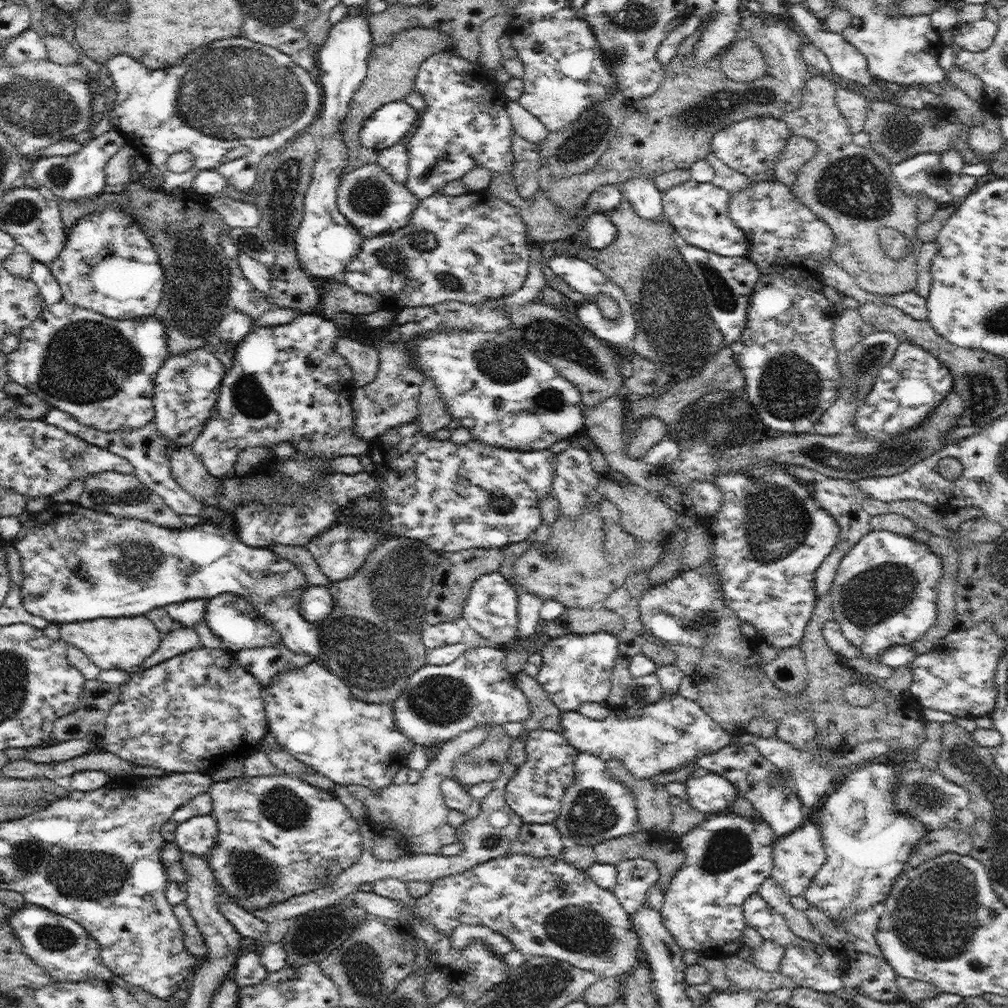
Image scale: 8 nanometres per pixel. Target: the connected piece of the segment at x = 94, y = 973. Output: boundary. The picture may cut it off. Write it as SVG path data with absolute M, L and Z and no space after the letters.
M32 903L13 909L8 922L21 940L23 951L56 981L79 983L100 978L111 982L114 974L103 963L98 941L78 922Z

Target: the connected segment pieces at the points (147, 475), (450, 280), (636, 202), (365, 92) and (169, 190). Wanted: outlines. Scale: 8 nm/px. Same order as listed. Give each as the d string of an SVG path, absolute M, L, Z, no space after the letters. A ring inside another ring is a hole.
M51 407L44 415L44 420L51 425L63 428L65 432L82 438L84 442L98 446L98 448L108 450L114 454L125 458L134 466L135 474L140 482L143 482L148 488L151 488L156 494L159 494L166 504L176 513L187 519L188 521L198 520L198 514L204 508L204 503L198 502L192 494L184 490L171 475L171 466L169 465L170 451L179 450L178 445L168 442L168 437L163 437L158 432L154 420L137 429L120 429L110 432L104 432L97 428L83 425L78 422L71 414L65 413L63 410Z
M486 189L480 192L468 192L461 196L447 196L443 193L437 193L419 202L419 206L414 210L412 218L410 222L408 222L408 226L399 229L396 233L365 238L362 242L360 252L357 252L357 255L346 264L340 279L356 292L372 296L372 298L381 305L383 310L394 314L408 307L418 308L420 306L440 305L454 301L464 302L464 304L482 304L482 302L487 300L496 300L510 296L512 293L515 293L516 290L522 288L529 271L529 254L531 253L532 246L534 246L534 243L528 243L526 230L528 230L526 229L526 222L523 221L520 213L518 213L518 209L506 203L506 201L494 197L494 195Z
M650 177L630 178L624 185L622 196L630 202L636 214L644 219L661 220L663 218L663 194L654 185L654 179Z
M422 26L403 30L397 36L393 36L392 40L389 44L373 45L370 59L367 59L366 78L352 97L348 112L340 127L343 143L348 151L348 164L344 167L341 177L356 170L357 167L377 162L378 152L365 147L360 142L360 130L363 129L364 121L388 102L398 101L415 90L415 78L420 65L429 56L447 50L453 43L452 37L445 32L440 32L437 28L424 28Z
M228 38L228 40L218 40L214 44L208 44L208 46L202 46L198 48L196 52L188 54L184 62L180 62L180 66L170 66L166 70L150 70L147 66L144 66L141 62L138 62L135 58L128 56L128 54L117 54L109 59L103 65L105 84L111 86L116 92L116 107L112 112L112 126L115 130L121 132L122 136L126 139L126 144L132 146L144 146L144 154L148 154L150 166L159 174L165 177L162 190L170 196L182 196L185 192L193 189L193 182L196 179L196 174L200 170L215 170L221 164L223 156L235 146L246 145L250 147L250 150L254 152L261 152L266 154L277 153L282 150L284 146L287 146L296 136L302 132L310 130L308 126L315 127L317 119L321 112L321 93L320 88L316 85L316 74L304 70L299 64L296 64L292 58L287 54L280 52L277 48L254 42L253 40L242 38ZM187 150L190 154L194 155L194 165L190 170L186 170L185 174L174 174L168 170L166 161L170 154L174 152L182 152Z

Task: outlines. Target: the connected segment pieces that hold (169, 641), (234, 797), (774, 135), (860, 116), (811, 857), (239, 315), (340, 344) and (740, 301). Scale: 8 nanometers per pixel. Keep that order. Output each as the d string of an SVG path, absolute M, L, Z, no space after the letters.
M182 625L175 626L169 633L163 634L160 647L155 649L154 654L148 657L142 665L132 669L131 673L142 672L146 668L152 668L160 662L165 662L174 656L182 655L191 649L194 650L202 646L198 636L194 629Z
M284 773L276 776L250 776L239 778L238 781L228 780L226 782L215 782L210 790L213 800L211 815L217 820L219 833L216 837L215 846L209 850L208 863L211 865L216 882L220 884L224 892L224 898L238 903L241 907L248 909L266 909L267 906L287 901L310 891L329 887L337 876L356 864L363 851L363 842L359 829L359 822L351 815L349 808L330 792L324 792L295 775Z
M760 115L732 123L717 132L711 142L711 152L728 167L746 176L752 182L770 182L774 178L774 164L790 136L788 125L780 118Z
M836 88L835 103L848 121L853 134L865 130L865 120L870 109L868 94L864 98L862 94L856 94L847 88Z
M817 823L804 824L804 826L793 830L778 843L773 844L770 855L772 855L770 876L790 896L803 895L827 859L822 833Z
M231 308L220 321L220 324L210 333L207 346L222 362L226 370L234 364L235 352L241 340L253 327L254 320L250 316Z
M340 337L335 344L338 354L344 357L353 372L354 384L358 387L370 384L379 369L379 352L374 347L360 342L358 338Z
M681 240L678 244L680 256L689 264L688 268L697 278L705 294L705 306L723 334L723 342L730 347L730 344L736 342L746 328L747 309L760 278L757 266L750 262L747 256L722 256L691 246Z

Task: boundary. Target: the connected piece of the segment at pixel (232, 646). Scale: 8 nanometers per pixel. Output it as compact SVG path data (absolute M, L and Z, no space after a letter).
M222 593L210 598L206 603L204 621L230 652L282 644L280 633L276 632L274 626L262 618L252 605L238 595Z

